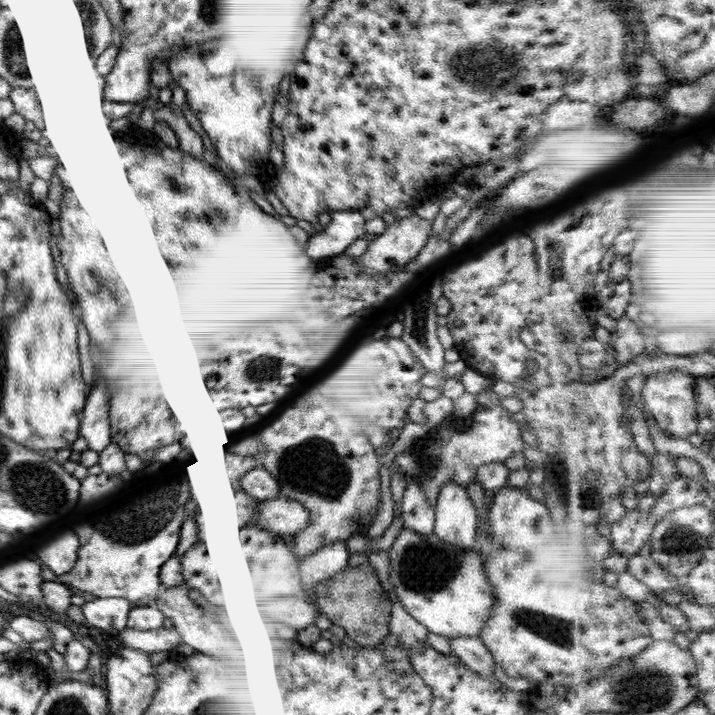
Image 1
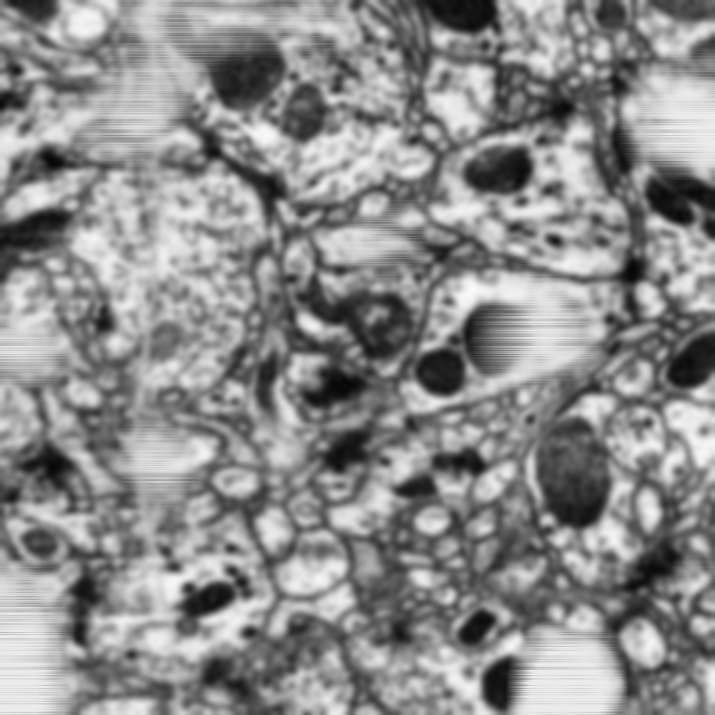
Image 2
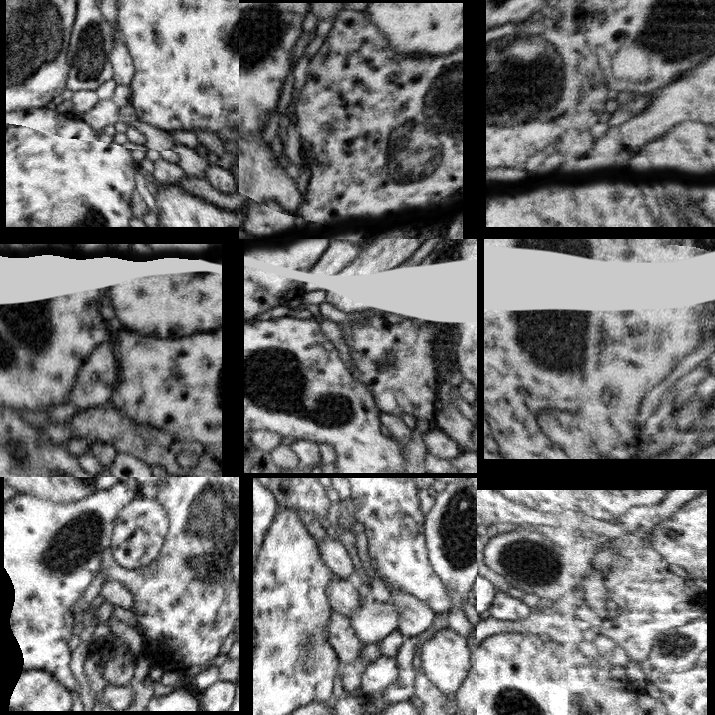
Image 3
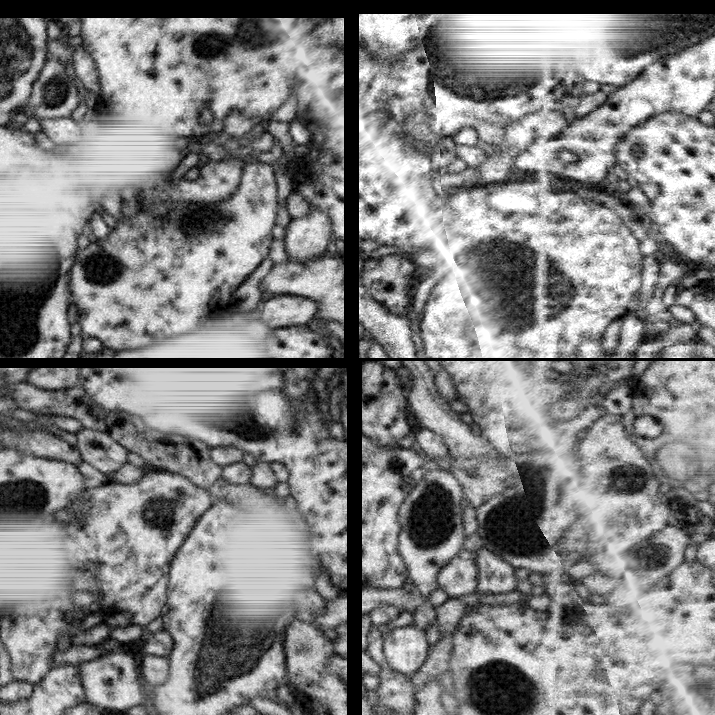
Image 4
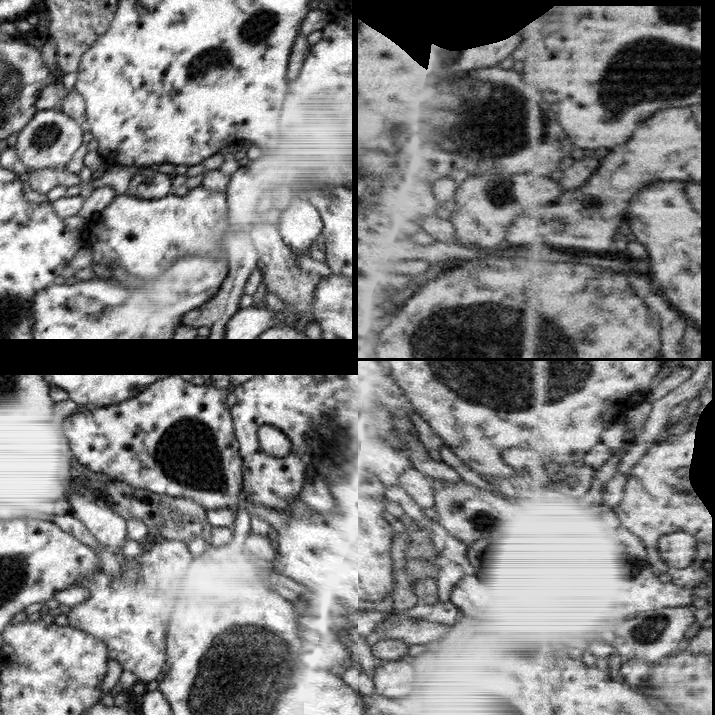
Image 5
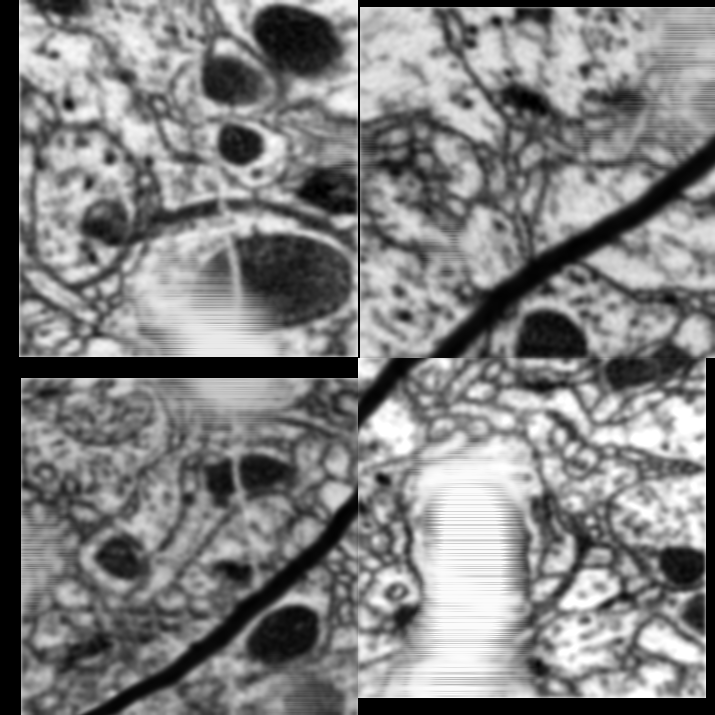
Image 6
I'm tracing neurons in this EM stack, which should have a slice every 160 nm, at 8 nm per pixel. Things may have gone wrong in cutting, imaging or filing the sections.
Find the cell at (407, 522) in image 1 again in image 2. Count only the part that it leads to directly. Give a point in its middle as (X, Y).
(305, 508)

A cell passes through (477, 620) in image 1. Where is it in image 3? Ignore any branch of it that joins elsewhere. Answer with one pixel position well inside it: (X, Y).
(445, 658)

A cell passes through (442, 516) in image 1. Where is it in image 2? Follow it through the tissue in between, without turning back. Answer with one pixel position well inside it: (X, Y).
(273, 527)

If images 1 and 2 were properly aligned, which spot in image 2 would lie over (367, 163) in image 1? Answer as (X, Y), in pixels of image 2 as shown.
(347, 152)

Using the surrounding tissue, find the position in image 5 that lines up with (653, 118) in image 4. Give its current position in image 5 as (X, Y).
(653, 180)

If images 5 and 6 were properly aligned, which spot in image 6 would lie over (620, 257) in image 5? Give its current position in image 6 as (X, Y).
(156, 218)

